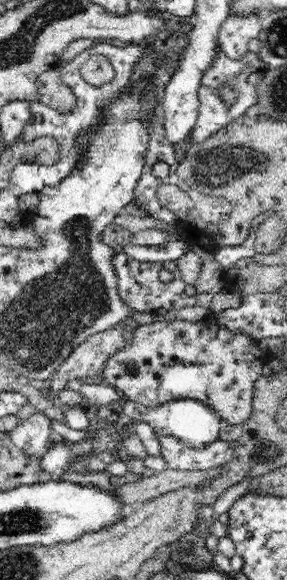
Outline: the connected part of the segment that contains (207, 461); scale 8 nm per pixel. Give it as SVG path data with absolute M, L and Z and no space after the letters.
M158 436L160 455L168 469L187 470L195 473L217 470L232 460L233 443L218 439L203 449L190 448L180 439L172 436Z

